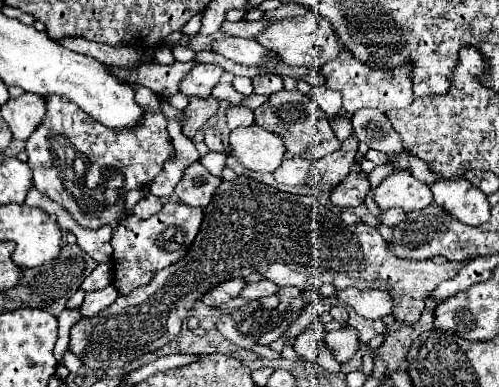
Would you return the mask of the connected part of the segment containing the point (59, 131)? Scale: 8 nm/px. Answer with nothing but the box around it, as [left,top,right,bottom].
[25,97,175,227]

